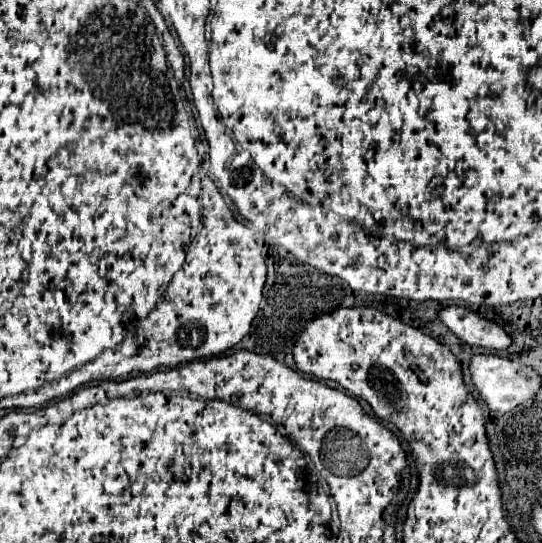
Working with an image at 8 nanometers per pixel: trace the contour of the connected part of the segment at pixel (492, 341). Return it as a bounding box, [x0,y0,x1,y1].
[440,307,512,349]

